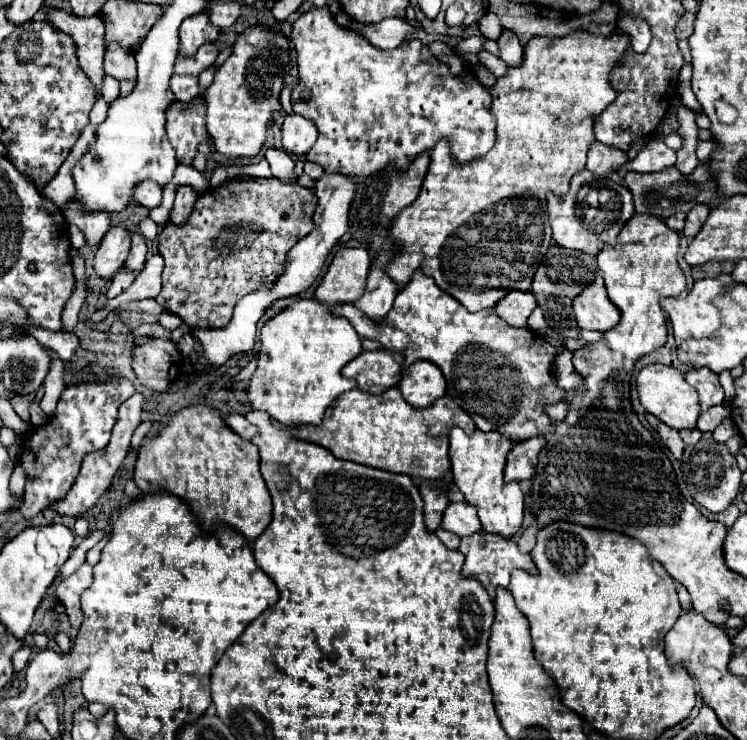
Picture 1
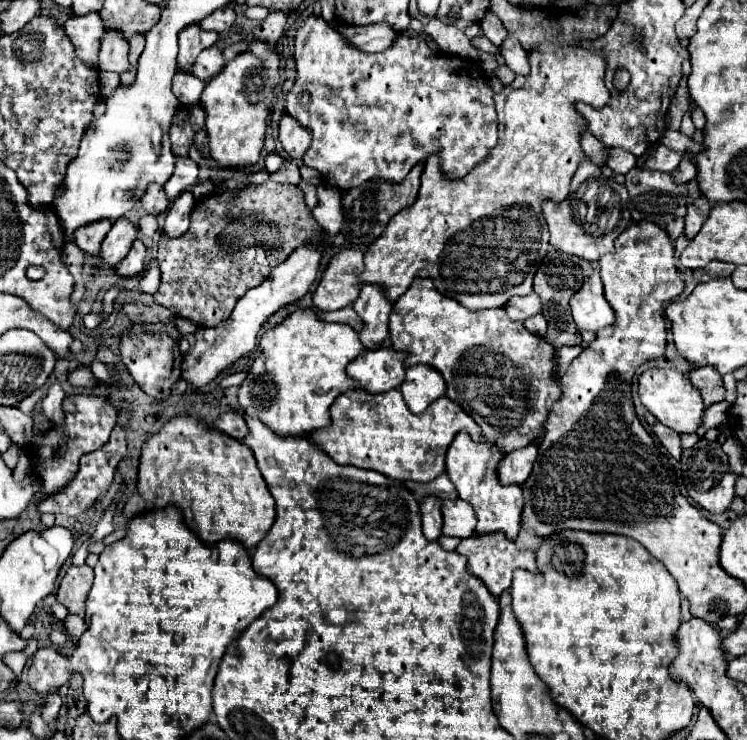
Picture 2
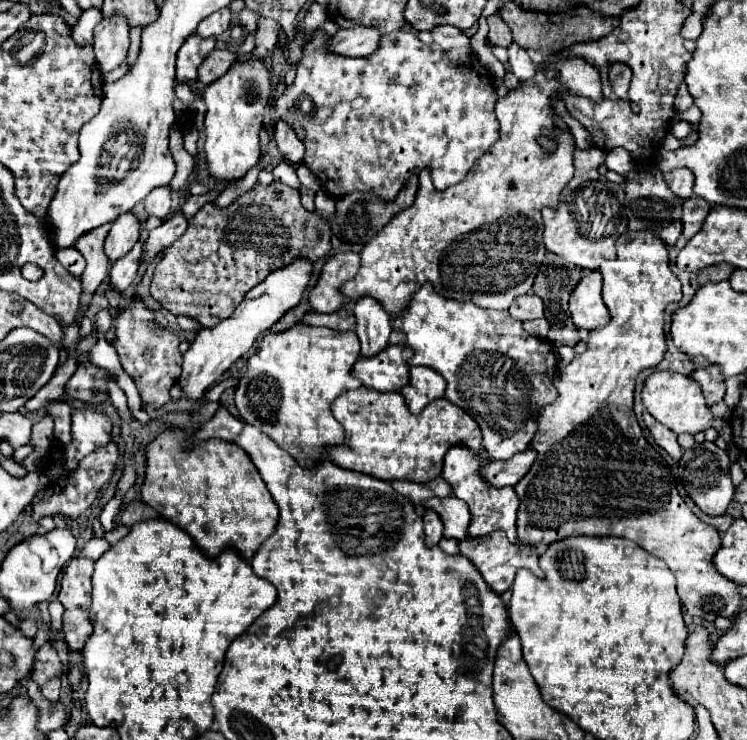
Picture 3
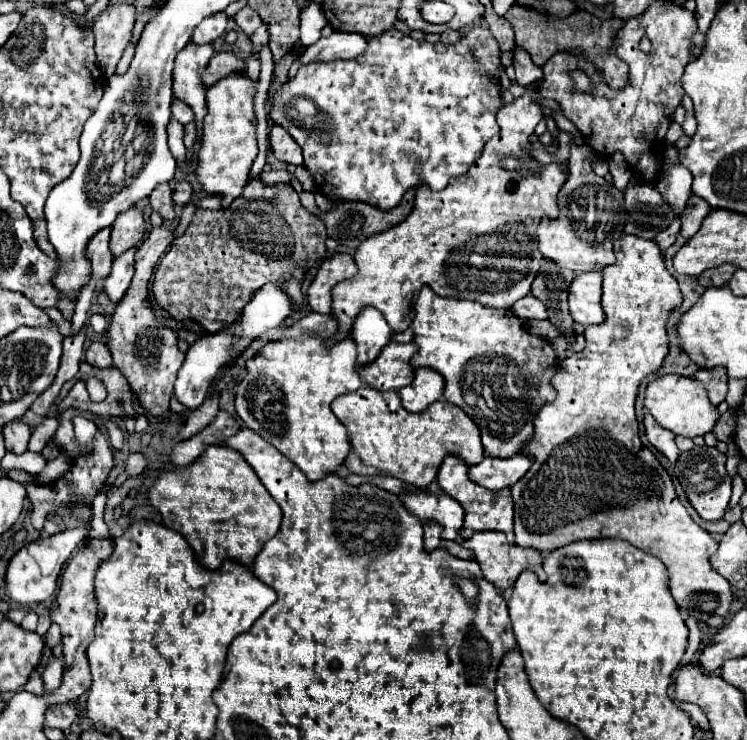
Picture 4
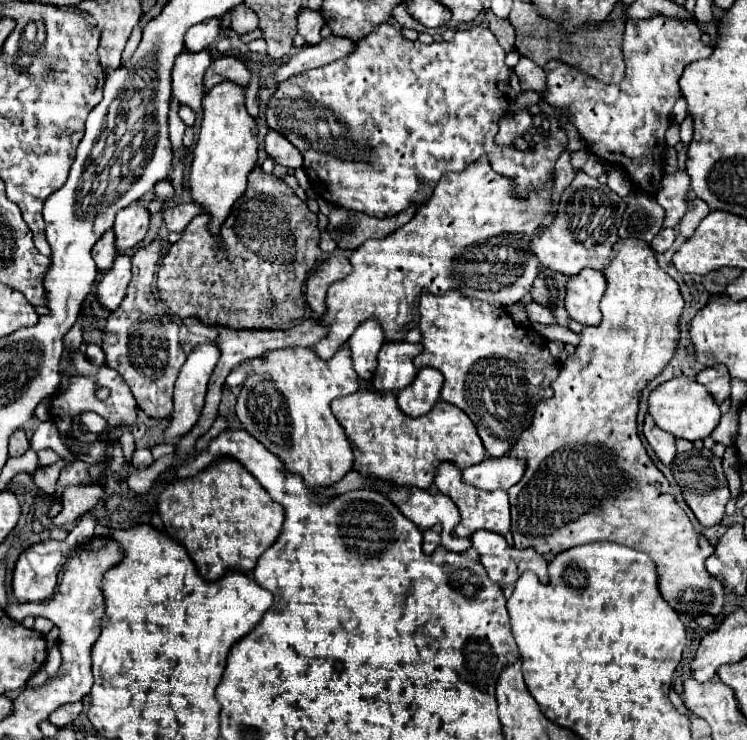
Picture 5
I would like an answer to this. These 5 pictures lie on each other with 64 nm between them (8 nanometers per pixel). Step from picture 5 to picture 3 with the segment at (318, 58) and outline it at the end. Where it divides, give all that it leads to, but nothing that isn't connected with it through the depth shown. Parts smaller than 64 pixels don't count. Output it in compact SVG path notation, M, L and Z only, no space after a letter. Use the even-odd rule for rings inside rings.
M356 26L356 28L340 28L328 42L328 50L332 54L340 56L370 56L380 42L380 30L378 28L366 28L366 26Z

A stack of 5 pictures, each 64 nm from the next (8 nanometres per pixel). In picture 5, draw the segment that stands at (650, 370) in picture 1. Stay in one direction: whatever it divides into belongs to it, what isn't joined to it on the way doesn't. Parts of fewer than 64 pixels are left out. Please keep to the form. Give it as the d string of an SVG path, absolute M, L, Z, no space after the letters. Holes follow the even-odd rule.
M672 378L662 386L658 386L656 390L652 390L648 398L648 406L650 406L650 414L654 416L656 424L662 430L670 432L674 438L684 438L690 442L704 440L706 436L710 436L722 416L720 406L714 402L708 390L690 378Z

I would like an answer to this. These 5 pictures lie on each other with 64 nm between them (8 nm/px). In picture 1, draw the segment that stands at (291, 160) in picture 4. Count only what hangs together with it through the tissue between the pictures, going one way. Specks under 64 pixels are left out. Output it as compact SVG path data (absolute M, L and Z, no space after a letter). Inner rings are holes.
M288 114L284 118L282 146L286 148L286 152L304 156L308 148L312 148L312 144L316 142L316 136L318 136L316 126L310 120L304 120L302 116L296 116L296 114Z

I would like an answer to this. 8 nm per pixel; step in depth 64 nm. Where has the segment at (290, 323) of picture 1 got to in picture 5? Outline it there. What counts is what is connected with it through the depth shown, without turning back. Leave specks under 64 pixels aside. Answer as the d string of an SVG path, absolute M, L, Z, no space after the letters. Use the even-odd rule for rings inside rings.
M342 346L330 360L320 360L312 348L282 348L268 352L264 360L250 360L250 366L252 372L244 380L236 404L236 416L242 422L244 430L250 436L256 436L260 444L278 456L286 472L300 474L306 488L310 490L330 488L332 484L340 482L350 470L354 470L354 454L350 442L330 410L330 402L334 398L354 394L360 388L358 376L352 368L352 358L348 356L348 348Z

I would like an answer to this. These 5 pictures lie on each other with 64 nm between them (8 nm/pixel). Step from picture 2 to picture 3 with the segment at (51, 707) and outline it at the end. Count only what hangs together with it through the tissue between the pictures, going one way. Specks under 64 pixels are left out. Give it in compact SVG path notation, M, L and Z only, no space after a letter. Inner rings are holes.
M60 676L48 680L48 682L42 686L42 694L44 694L50 702L58 702L58 700L60 700Z

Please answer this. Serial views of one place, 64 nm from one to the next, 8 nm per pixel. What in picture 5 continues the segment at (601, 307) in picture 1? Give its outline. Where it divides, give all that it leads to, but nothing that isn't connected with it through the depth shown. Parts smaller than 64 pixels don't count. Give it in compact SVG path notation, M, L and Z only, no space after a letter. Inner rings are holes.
M582 270L566 286L566 310L584 326L600 324L600 300L606 292L606 278L598 270Z

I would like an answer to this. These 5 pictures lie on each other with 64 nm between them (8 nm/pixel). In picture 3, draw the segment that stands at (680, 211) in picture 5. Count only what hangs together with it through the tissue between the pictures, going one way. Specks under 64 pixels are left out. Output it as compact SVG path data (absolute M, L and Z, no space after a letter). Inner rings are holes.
M676 168L662 172L664 182L668 182L670 190L676 194L676 198L686 200L692 196L692 186L694 186L694 174L688 168Z

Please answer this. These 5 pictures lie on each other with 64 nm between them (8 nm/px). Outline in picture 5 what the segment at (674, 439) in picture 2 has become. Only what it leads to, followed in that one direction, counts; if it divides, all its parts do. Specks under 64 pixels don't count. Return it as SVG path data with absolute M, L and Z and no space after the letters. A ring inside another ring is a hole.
M650 414L646 416L646 422L644 422L644 436L646 436L648 444L652 446L652 450L656 452L656 456L660 458L662 464L670 464L674 460L674 456L676 456L674 436L668 434L668 432L664 432L664 430L660 430L654 424L654 420L652 420Z

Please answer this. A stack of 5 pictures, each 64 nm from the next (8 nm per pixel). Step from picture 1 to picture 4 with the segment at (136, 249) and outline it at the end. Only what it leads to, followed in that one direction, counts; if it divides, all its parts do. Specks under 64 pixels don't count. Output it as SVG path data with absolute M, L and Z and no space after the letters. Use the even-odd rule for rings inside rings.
M128 250L124 252L122 256L118 256L112 264L112 272L108 274L108 278L104 280L104 292L108 294L108 298L112 302L120 302L122 296L126 294L130 282L132 282L132 276L134 276L134 250Z

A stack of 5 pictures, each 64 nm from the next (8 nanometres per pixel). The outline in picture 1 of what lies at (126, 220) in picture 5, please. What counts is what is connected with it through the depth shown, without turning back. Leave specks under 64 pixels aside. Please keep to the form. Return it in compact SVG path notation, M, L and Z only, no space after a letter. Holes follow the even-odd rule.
M112 226L104 240L98 246L96 258L94 258L94 270L98 276L110 276L116 274L130 252L130 230L122 226Z

